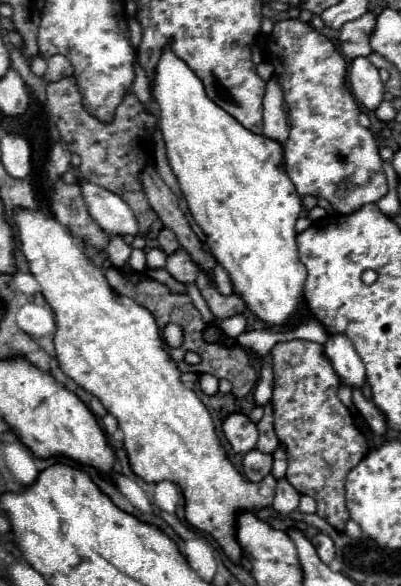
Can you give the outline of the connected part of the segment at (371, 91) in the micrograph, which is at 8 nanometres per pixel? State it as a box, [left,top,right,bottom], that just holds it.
[349,58,385,110]

